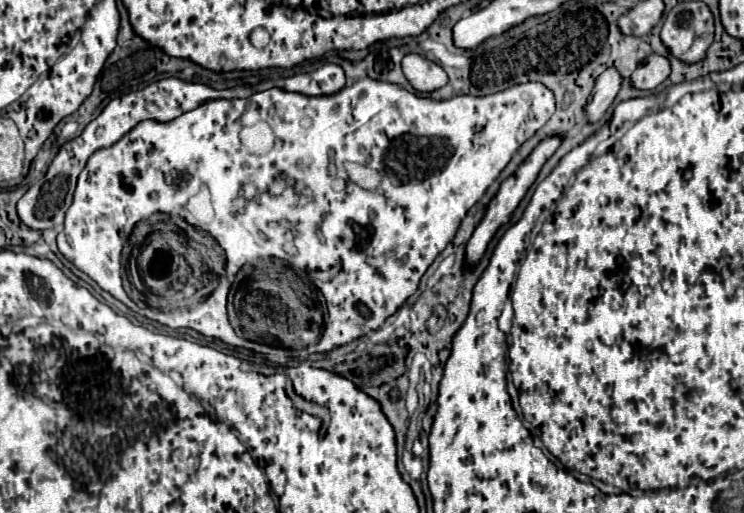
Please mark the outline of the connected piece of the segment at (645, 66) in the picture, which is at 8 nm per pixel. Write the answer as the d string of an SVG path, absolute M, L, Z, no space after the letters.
M658 53L648 55L640 67L632 73L632 85L636 89L656 89L670 75L670 61Z

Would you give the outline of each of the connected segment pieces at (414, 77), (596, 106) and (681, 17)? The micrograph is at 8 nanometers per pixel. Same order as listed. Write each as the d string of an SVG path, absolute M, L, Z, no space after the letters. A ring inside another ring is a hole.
M418 53L404 55L402 69L404 69L404 75L410 81L410 85L422 93L440 89L448 81L448 75L444 73L444 69L438 63L426 59Z
M608 67L598 79L596 79L596 87L588 99L586 105L586 113L590 117L592 123L600 121L602 115L606 113L606 109L614 103L618 91L622 85L622 75L618 73L616 67Z
M702 1L678 3L666 15L660 37L674 57L696 63L714 41L714 15Z

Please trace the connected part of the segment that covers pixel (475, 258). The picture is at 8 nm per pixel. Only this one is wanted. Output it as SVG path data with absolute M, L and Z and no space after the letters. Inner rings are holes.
M556 133L556 135L548 135L546 139L542 139L542 141L534 147L534 151L532 151L532 153L524 159L524 163L518 167L518 171L516 171L514 175L510 175L508 179L502 181L500 191L498 191L496 197L490 201L490 205L488 205L488 209L486 209L486 213L484 213L480 225L474 229L474 233L472 233L472 237L470 237L468 245L466 245L466 259L468 259L468 263L478 263L478 261L480 261L480 257L484 255L484 251L486 251L486 247L488 247L492 235L496 233L496 229L498 229L502 223L506 223L506 221L510 219L512 211L518 207L518 203L520 203L522 197L526 195L528 187L536 181L536 177L538 177L542 165L554 155L554 151L558 149L560 143L562 143L562 135L558 135L558 133Z

